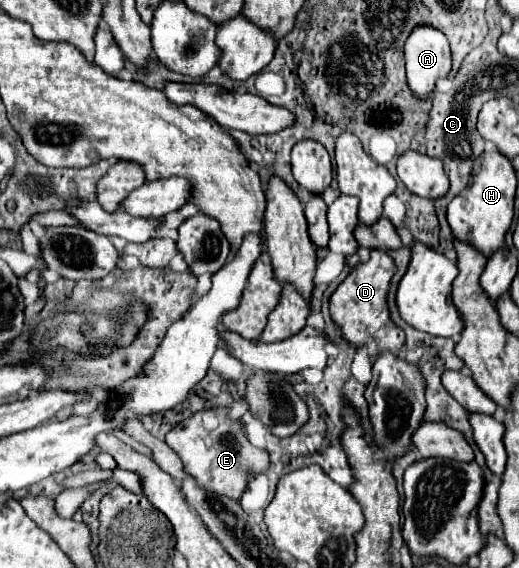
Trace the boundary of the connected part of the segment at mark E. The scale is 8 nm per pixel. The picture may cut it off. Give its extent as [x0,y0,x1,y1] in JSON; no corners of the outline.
[166,407,268,501]

